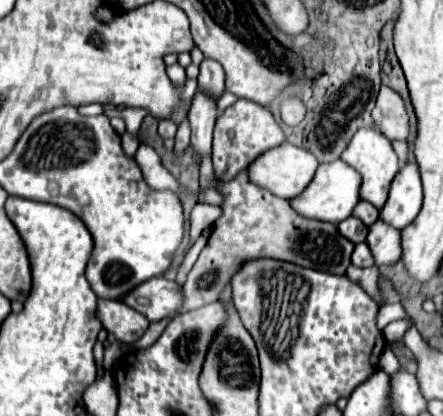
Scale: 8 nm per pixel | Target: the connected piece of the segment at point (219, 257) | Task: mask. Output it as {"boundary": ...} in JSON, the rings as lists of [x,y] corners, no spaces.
{"boundary":[[[242,169],[230,181],[222,181],[216,175],[212,175],[210,187],[224,197],[220,205],[222,215],[214,221],[210,239],[184,283],[184,293],[188,297],[188,301],[184,301],[184,311],[218,301],[224,287],[232,281],[238,269],[252,259],[266,257],[290,261],[300,267],[310,267],[336,275],[346,273],[354,243],[342,237],[334,223],[302,217],[292,209],[292,205],[286,199],[280,199],[272,195],[268,189],[252,183],[246,169]]]}

